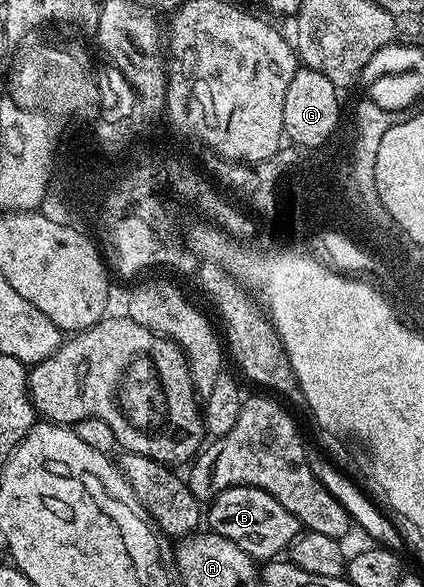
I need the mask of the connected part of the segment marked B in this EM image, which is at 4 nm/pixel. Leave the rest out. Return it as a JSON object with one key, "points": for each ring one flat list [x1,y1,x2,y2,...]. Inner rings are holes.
{"points":[[246,485,231,487,208,502,207,525,212,532,223,535,223,539,231,539,235,547,247,551,249,557,261,563,280,558,303,529,301,520,287,511,279,499]]}

